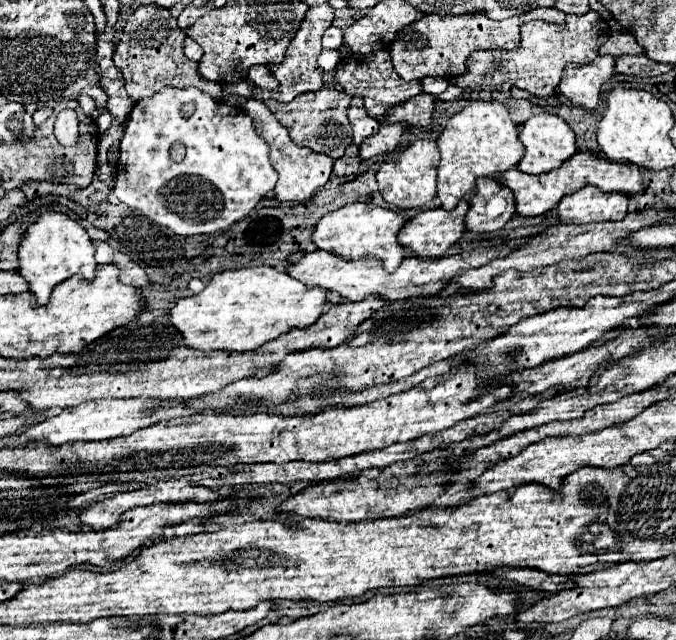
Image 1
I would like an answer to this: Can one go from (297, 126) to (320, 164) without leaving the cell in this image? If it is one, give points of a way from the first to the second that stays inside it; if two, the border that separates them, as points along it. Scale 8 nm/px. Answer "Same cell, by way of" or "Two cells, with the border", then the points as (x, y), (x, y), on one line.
Two cells, with the border (264, 101), (266, 107), (274, 114), (274, 117), (286, 127), (294, 143), (302, 147), (308, 147), (308, 149), (316, 153), (323, 153), (335, 160)

